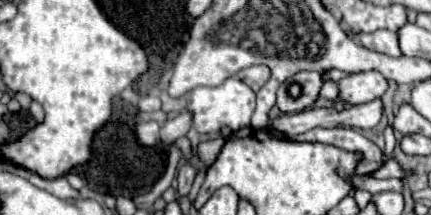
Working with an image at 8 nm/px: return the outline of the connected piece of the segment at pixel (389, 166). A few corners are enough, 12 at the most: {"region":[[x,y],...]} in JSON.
{"region":[[396,159],[386,161],[374,177],[388,179],[388,177],[408,177],[400,161]]}

